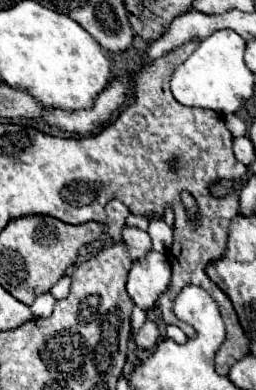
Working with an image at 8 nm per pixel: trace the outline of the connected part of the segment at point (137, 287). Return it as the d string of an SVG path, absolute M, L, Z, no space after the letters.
M150 251L146 257L134 261L128 273L126 291L136 305L142 309L152 309L158 295L170 283L170 263L164 253Z

